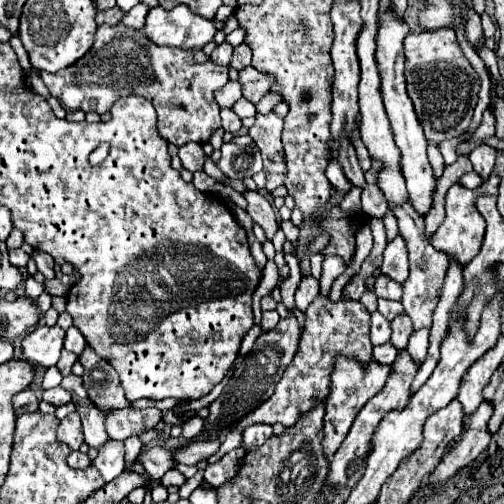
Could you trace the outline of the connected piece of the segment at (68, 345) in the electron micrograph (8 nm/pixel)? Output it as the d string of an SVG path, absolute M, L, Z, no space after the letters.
M71 326L71 328L67 330L67 338L65 338L65 350L73 352L73 354L77 356L79 352L83 352L83 350L85 350L85 346L87 346L87 342L85 342L83 334L81 334L81 332L79 332L75 326Z

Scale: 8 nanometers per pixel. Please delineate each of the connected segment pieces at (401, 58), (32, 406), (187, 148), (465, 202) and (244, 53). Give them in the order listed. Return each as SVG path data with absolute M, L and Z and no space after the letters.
M387 12L379 16L379 32L375 36L377 50L375 50L375 60L379 66L381 74L381 98L385 112L391 122L391 132L395 138L395 144L401 152L401 170L407 182L407 192L411 198L411 206L419 210L419 214L427 216L433 204L433 192L435 192L435 176L433 168L427 160L427 140L423 134L423 128L417 120L417 114L413 110L413 102L407 94L407 82L405 82L405 52L403 52L403 38L409 34L409 26L405 20L397 18L393 12Z
M23 390L13 398L13 406L15 406L15 414L29 414L29 412L37 412L39 410L39 400L35 398L33 390Z
M189 142L185 146L179 148L179 158L183 168L187 168L189 172L197 172L203 170L203 146L197 142Z
M491 174L487 182L484 182L479 188L474 190L467 190L459 184L451 186L447 192L447 202L445 202L445 210L447 216L443 220L443 224L439 226L439 230L435 232L435 236L431 238L431 244L445 252L449 258L455 258L455 262L459 262L461 266L465 266L467 262L471 262L483 244L483 230L485 230L485 222L483 216L475 210L475 198L481 194L498 194L500 179L497 175Z
M245 42L235 48L233 58L231 58L231 66L233 66L235 70L243 70L243 68L251 66L251 48L249 48Z

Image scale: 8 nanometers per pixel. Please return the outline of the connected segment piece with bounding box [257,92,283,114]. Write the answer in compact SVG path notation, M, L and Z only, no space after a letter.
M269 92L269 94L267 94L267 96L263 96L263 98L261 98L261 102L257 104L257 112L263 112L263 114L265 114L265 112L271 112L271 110L273 110L273 106L275 106L275 104L279 104L281 100L283 100L283 98L279 98L279 94Z

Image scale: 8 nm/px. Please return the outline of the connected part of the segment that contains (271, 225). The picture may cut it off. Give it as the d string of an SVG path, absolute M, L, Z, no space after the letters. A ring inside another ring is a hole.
M245 192L243 194L247 200L247 212L253 218L253 222L257 222L263 230L265 230L265 238L273 240L275 232L277 232L277 212L275 208L269 204L269 200L261 194L261 192Z

